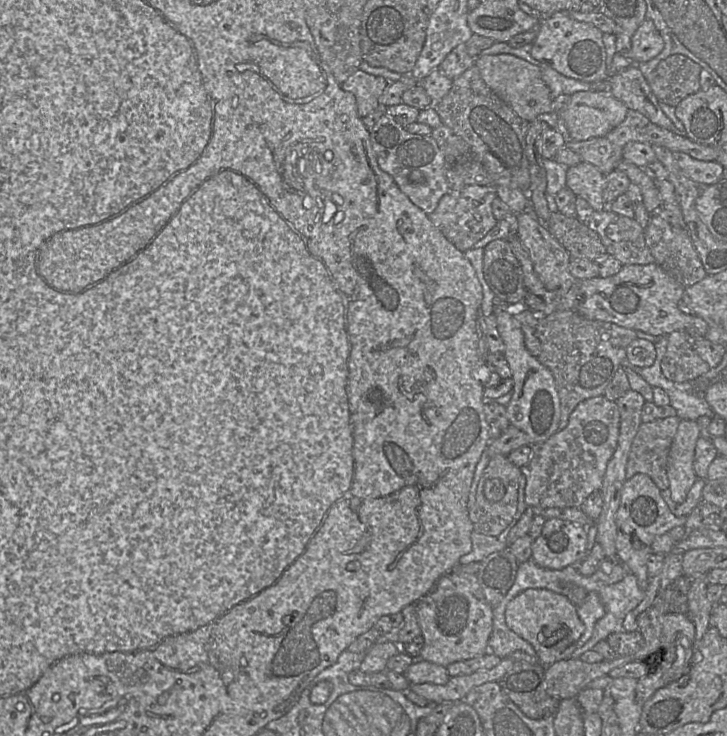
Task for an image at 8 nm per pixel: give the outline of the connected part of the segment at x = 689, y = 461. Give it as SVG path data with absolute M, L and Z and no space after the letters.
M681 420L668 455L667 476L672 500L681 504L698 479L694 472L696 443L701 429L696 421Z

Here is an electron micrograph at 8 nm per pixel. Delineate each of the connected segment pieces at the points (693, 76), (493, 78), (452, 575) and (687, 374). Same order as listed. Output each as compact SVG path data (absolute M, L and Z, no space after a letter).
M676 54L661 61L648 77L648 84L660 103L677 107L686 97L701 90L702 67L687 56Z
M511 54L480 55L475 58L475 66L479 69L480 75L486 85L502 99L520 118L531 122L543 113L551 113L553 110L553 100L550 89L541 77L540 68L519 57Z
M450 571L415 604L424 645L419 657L445 668L451 663L479 657L489 651L493 607L486 601L477 575Z
M675 331L667 337L667 350L661 369L668 380L677 383L692 381L711 369L694 350L686 331Z

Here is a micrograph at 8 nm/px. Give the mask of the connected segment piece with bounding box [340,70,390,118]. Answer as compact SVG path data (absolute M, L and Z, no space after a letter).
M357 70L340 86L355 96L358 115L363 118L380 109L380 97L389 83L382 77Z

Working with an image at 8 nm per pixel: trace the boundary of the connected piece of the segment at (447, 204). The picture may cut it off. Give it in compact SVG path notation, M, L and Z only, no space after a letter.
M465 185L460 190L450 190L429 214L433 225L461 252L471 249L498 222L492 211L492 202L498 197L496 186Z

